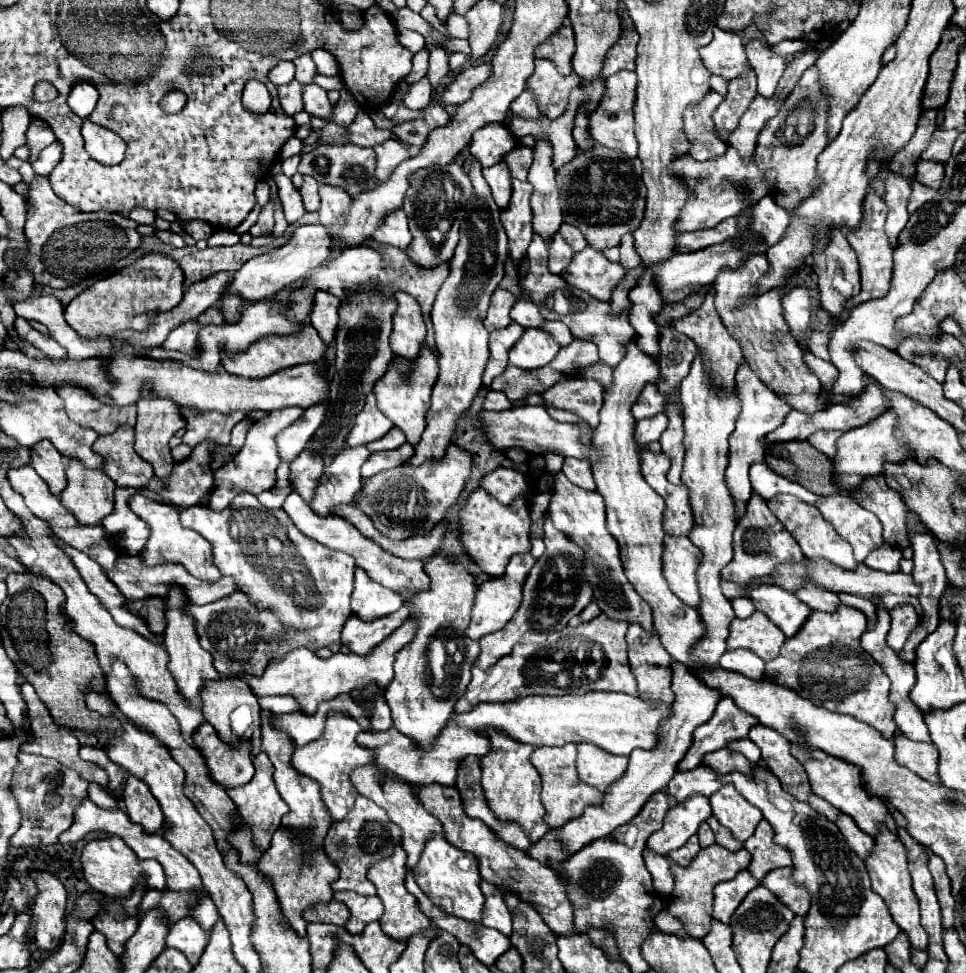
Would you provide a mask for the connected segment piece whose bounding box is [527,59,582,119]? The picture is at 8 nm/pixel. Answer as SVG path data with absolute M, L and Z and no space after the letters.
M537 59L533 75L527 79L527 89L537 97L541 115L557 119L567 107L571 89L579 86L577 81L581 85L582 79L575 71L563 77L549 59Z

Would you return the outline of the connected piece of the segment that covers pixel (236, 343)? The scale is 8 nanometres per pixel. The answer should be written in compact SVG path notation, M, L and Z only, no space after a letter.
M263 299L257 303L251 303L247 309L243 309L241 319L237 323L223 323L223 325L207 325L199 331L199 343L201 343L201 355L193 363L193 367L201 367L203 371L215 371L219 367L219 345L225 343L227 353L237 353L255 343L257 339L265 335L297 335L301 331L303 323L291 323L281 313L273 311L273 299Z

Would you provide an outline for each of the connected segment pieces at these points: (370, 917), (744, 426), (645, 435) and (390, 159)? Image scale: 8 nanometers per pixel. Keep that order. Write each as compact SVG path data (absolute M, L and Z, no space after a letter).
M339 891L333 895L333 899L339 899L349 907L351 915L345 923L345 929L353 935L359 933L365 925L381 919L381 915L383 915L383 903L381 903L381 899L377 899L377 895L363 897L353 891Z
M745 363L741 365L741 371L737 371L737 397L741 403L741 411L737 415L737 423L735 423L735 431L729 437L729 467L725 471L725 483L727 489L733 497L733 505L735 505L735 519L739 521L745 511L747 511L747 501L751 499L751 483L749 483L749 467L753 463L761 463L765 457L765 435L775 431L787 417L787 413L791 411L791 407L781 401L765 383L761 383L761 379L757 379L757 375L751 371L751 367Z
M665 413L649 417L649 419L641 419L641 421L637 421L637 427L635 427L635 439L639 445L649 445L651 441L659 441L665 427L667 427Z
M389 139L389 141L381 143L379 147L373 147L373 149L375 149L375 153L377 153L375 177L377 177L379 181L389 179L389 175L393 173L393 169L395 169L401 161L405 161L405 159L411 157L411 155L409 155L409 149L407 149L401 141L397 141L397 139Z

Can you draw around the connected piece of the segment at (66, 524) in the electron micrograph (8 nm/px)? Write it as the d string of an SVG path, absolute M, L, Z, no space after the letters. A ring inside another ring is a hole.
M31 465L9 469L9 481L11 481L13 489L17 489L17 491L23 495L25 505L31 509L31 513L37 515L39 519L47 521L59 539L63 539L67 545L71 545L71 547L83 551L83 553L89 555L91 559L95 559L105 571L109 571L109 567L113 567L113 563L115 563L115 559L117 559L117 539L115 539L113 535L109 535L109 533L103 529L101 523L97 523L97 525L81 525L81 523L73 517L73 513L67 511L67 509L61 505L61 499L49 491L47 483L33 471Z

